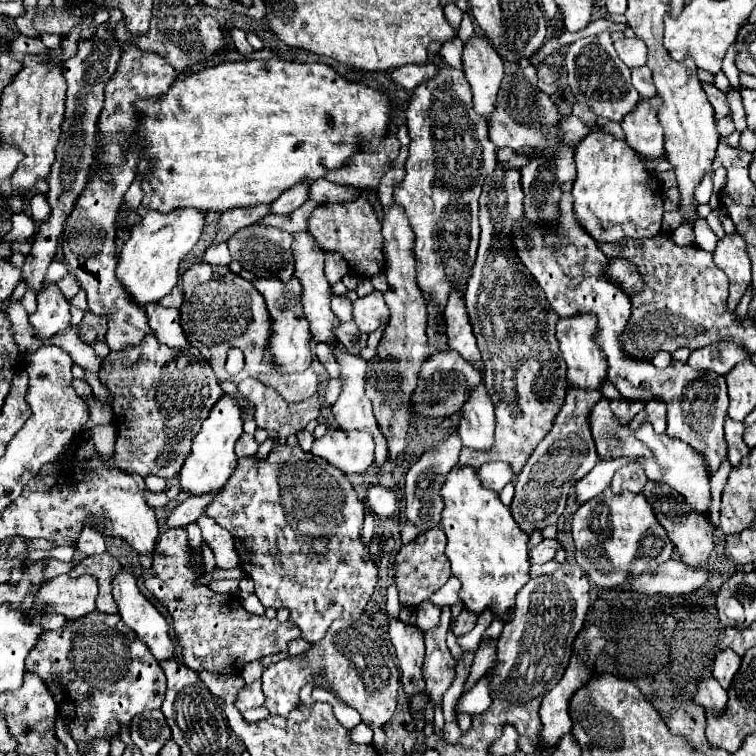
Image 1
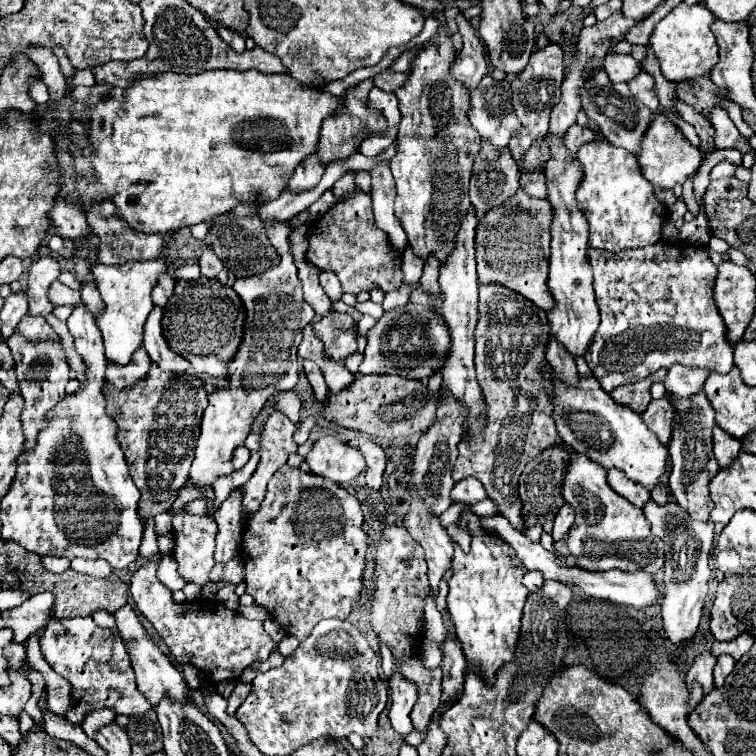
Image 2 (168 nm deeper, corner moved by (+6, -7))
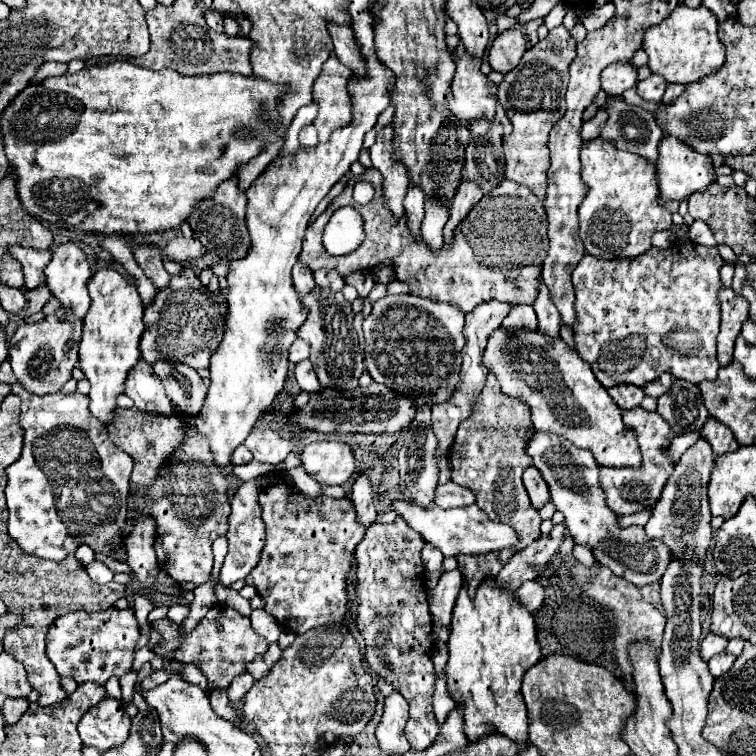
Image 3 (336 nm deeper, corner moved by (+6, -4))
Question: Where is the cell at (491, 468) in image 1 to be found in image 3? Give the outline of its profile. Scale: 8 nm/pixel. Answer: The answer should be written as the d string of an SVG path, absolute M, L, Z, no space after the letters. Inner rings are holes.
M448 482L448 484L440 484L436 488L436 506L440 508L458 508L458 506L468 506L468 504L474 504L476 496L464 488L464 486L458 486L454 482Z

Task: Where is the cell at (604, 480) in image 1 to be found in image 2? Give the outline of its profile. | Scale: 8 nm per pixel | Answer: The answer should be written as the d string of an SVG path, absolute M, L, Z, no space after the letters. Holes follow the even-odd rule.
M564 505L564 507L558 511L556 519L554 519L554 529L552 529L552 539L554 539L554 543L556 543L556 541L560 541L560 539L564 539L564 537L568 535L568 531L570 531L572 523L574 523L572 507Z

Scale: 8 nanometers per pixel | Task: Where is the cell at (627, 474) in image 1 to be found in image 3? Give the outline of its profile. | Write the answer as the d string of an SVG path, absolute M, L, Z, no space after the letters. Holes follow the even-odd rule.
M638 406L632 410L624 410L624 424L628 424L636 430L636 439L643 457L642 468L640 470L604 466L600 468L600 486L606 492L606 502L620 516L634 514L648 506L654 506L660 498L660 492L662 492L666 480L670 478L670 474L674 470L674 462L666 456L666 448L670 446L670 440L674 438L674 434L672 434L670 426L662 420L660 414L648 412L642 406Z

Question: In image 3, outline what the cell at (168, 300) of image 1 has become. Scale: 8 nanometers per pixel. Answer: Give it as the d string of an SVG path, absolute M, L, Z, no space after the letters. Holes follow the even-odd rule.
M144 244L144 246L134 248L132 252L134 252L134 258L136 258L136 264L144 270L144 274L152 280L152 284L158 290L162 290L170 284L170 274L162 266L162 252L160 252L158 246Z

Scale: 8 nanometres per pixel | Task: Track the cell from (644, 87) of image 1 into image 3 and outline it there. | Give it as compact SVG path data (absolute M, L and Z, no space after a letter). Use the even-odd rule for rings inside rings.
M650 74L646 80L640 80L636 84L638 96L648 100L648 102L660 102L664 90L666 90L666 80L662 76L656 76L656 74Z

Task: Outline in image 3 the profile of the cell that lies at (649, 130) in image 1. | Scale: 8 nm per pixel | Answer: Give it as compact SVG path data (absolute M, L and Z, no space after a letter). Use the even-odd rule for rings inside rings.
M670 134L660 140L658 160L656 160L656 178L658 178L662 200L686 200L692 192L704 190L708 184L716 180L710 156L698 154L688 144L684 144L680 138L674 138Z

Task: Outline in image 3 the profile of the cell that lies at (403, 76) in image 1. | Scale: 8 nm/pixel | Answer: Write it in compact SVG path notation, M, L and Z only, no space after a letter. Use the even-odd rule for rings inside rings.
M328 26L332 42L334 42L334 52L340 58L342 64L346 64L352 72L366 76L366 60L362 58L360 46L354 38L354 30L348 26Z

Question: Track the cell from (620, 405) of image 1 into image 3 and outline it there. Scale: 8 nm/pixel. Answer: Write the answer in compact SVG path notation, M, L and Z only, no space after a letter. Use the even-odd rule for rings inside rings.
M620 384L608 390L608 394L616 400L616 404L620 404L620 408L624 410L632 410L636 406L640 406L642 398L644 398L644 390L630 386L630 384Z

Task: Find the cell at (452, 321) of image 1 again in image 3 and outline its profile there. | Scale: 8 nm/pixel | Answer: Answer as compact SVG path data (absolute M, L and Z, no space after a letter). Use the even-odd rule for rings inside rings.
M462 180L458 192L456 192L456 198L450 206L450 218L444 226L444 244L450 244L452 242L452 236L454 236L454 230L456 226L464 220L464 216L468 216L468 212L474 208L474 204L478 204L482 198L482 190L474 184L474 182L468 182L468 180Z

